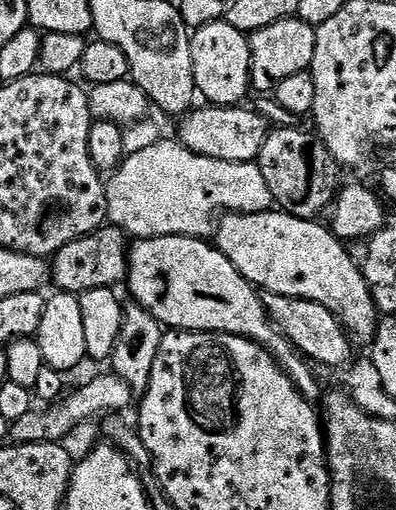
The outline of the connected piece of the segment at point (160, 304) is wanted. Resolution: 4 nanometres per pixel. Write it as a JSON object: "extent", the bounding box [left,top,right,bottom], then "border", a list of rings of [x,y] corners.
{"extent":[127,235,323,403],"border":[[[167,235],[134,241],[128,251],[127,287],[133,293],[132,301],[147,308],[162,326],[174,330],[234,334],[258,342],[277,359],[307,401],[316,403],[322,397],[323,389],[313,375],[314,367],[289,339],[281,335],[269,319],[257,287],[238,272],[235,264],[231,264],[216,245],[200,238]]]}

